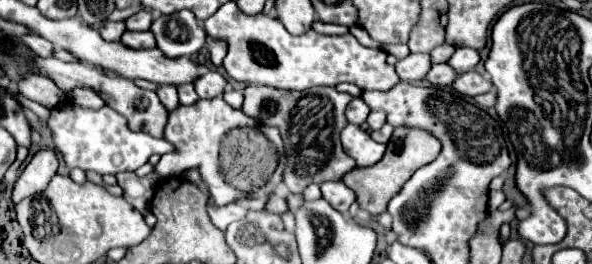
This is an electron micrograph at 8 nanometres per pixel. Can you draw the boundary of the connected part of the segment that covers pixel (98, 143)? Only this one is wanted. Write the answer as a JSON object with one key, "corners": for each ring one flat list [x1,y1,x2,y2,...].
{"corners":[[63,100,57,106,49,108,49,112,51,116,45,120,45,124,51,132,53,148,63,156,67,170,81,168,85,172,93,170,99,174,133,172,139,166,143,166,149,160,149,156,161,156,173,150,173,146,163,138,153,138,145,132,133,132,127,126,127,120,109,106,103,106,101,110,89,110,77,106,73,100]]}

